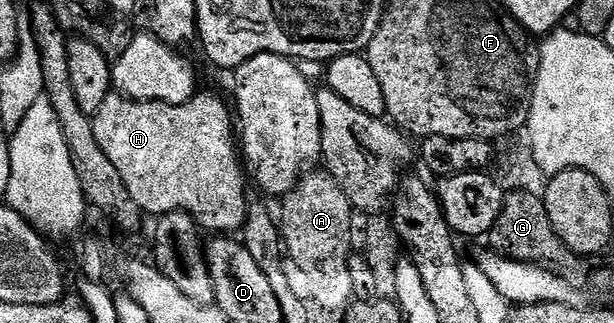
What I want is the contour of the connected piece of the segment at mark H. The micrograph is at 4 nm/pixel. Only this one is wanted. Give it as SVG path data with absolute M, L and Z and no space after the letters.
M111 92L99 112L92 115L95 140L99 140L99 148L115 164L127 192L146 215L181 210L206 231L237 232L247 217L247 174L235 141L235 118L223 99L201 93L194 93L191 100L176 106L134 102Z

